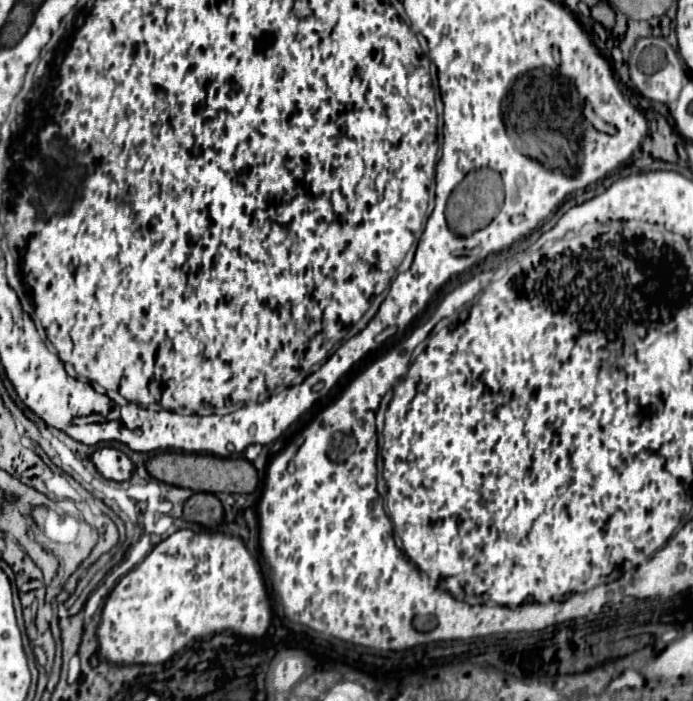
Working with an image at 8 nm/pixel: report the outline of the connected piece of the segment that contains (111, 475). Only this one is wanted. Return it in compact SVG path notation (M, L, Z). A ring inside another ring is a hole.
M104 447L104 449L98 449L94 455L92 455L92 461L98 469L98 473L110 481L128 481L132 471L134 471L134 463L118 449L112 449L112 447Z

